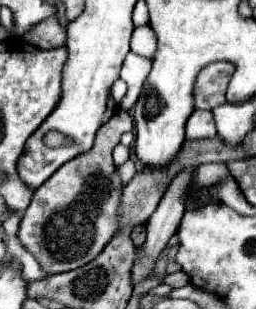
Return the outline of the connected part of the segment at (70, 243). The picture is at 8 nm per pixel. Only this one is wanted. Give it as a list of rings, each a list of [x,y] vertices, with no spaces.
[[[119,110],[117,116],[97,132],[95,144],[85,156],[77,156],[77,160],[65,164],[61,172],[55,172],[35,190],[19,224],[19,240],[37,258],[45,272],[61,274],[93,262],[119,232],[117,208],[123,184],[111,152],[119,144],[121,134],[129,130],[133,130],[133,118],[129,112]]]

